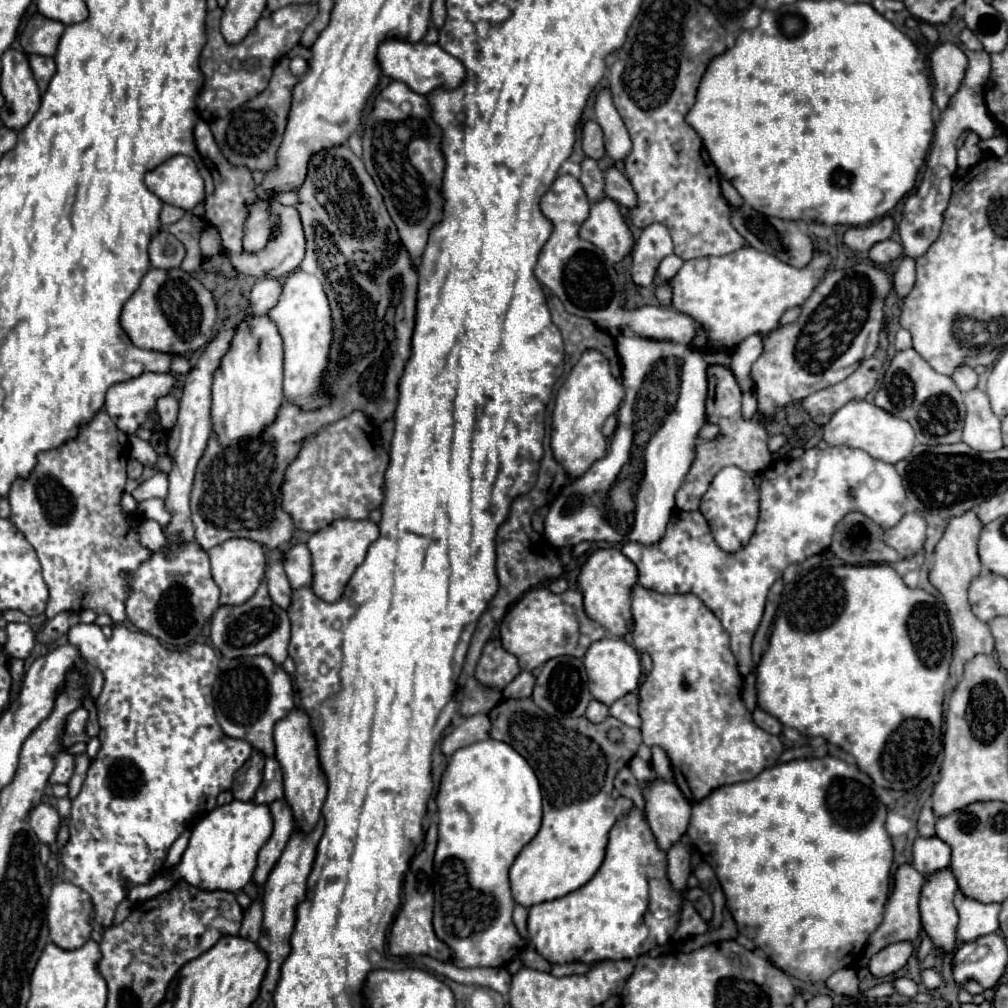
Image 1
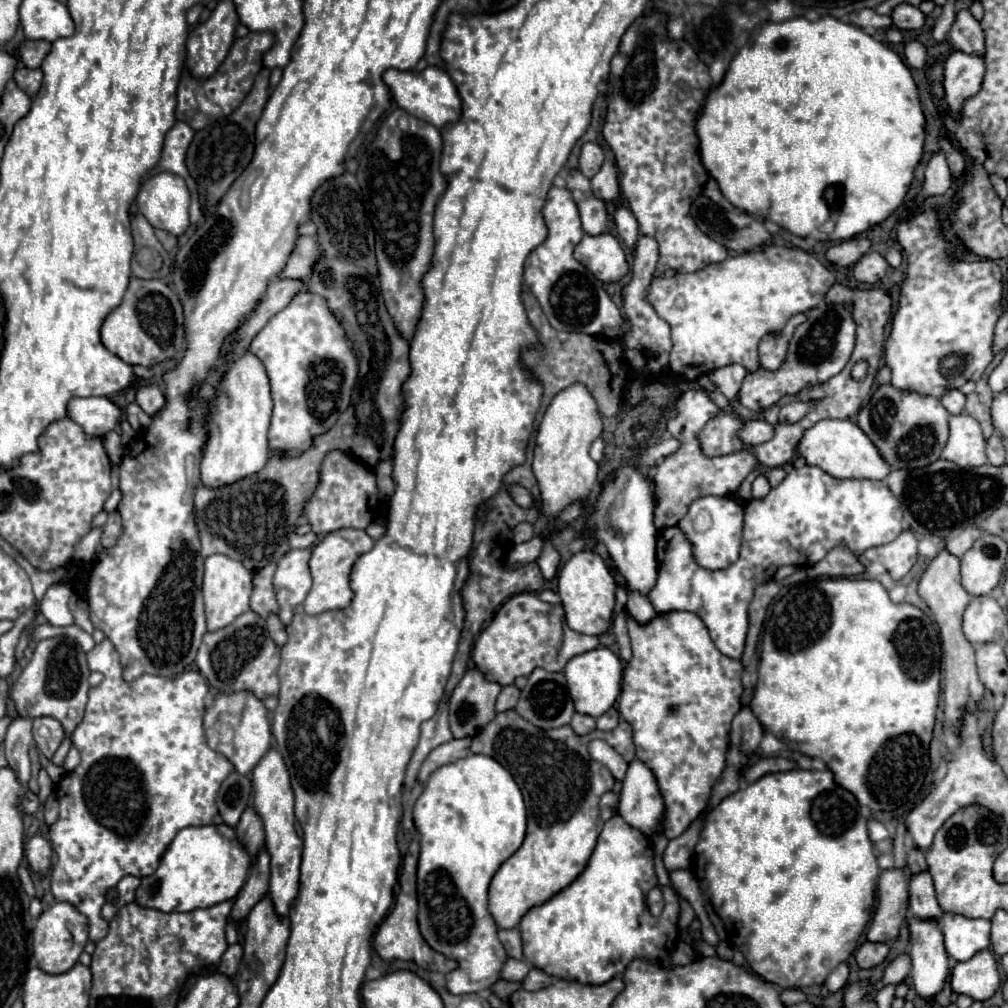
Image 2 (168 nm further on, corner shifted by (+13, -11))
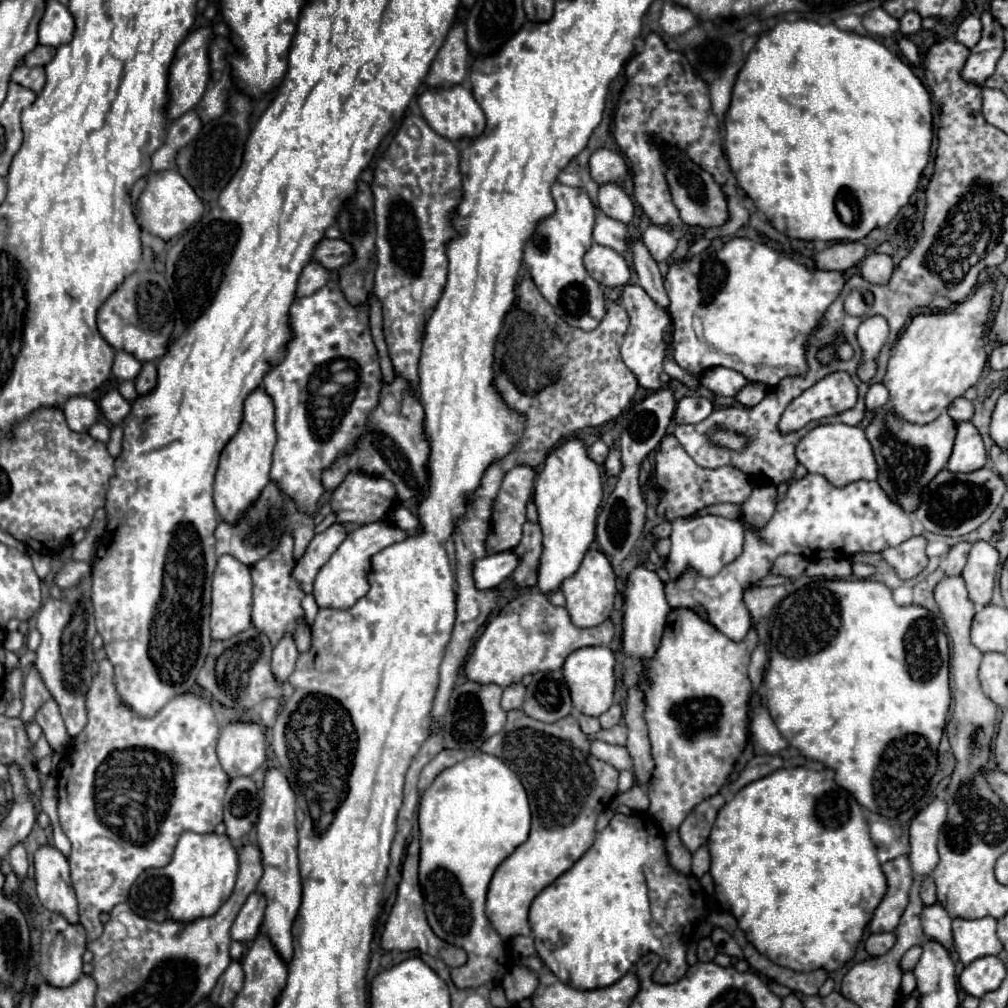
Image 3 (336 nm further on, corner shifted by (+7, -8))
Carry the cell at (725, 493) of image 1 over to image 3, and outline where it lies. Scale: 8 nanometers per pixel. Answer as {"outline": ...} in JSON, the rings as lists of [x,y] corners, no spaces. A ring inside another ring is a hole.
{"outline":[[[694,515],[694,517],[680,517],[672,521],[672,549],[668,555],[668,573],[670,577],[678,577],[692,567],[700,571],[704,577],[714,577],[724,565],[732,563],[742,553],[744,543],[744,521],[740,519],[726,519],[718,515]]]}

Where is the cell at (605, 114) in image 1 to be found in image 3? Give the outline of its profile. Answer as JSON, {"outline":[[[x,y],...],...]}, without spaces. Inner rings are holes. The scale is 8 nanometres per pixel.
{"outline":[[[616,181],[602,183],[598,189],[598,207],[612,219],[630,223],[634,217],[634,203]]]}

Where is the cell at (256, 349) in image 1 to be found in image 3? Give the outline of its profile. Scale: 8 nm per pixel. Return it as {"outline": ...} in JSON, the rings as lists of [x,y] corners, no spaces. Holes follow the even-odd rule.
{"outline":[[[256,387],[244,401],[244,417],[238,427],[238,433],[226,443],[220,453],[220,463],[214,481],[214,505],[220,519],[230,523],[238,521],[244,509],[258,499],[262,487],[270,481],[274,443],[274,403],[262,387]]]}

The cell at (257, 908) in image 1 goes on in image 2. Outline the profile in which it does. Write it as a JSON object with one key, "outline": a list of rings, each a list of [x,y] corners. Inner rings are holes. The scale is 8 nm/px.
{"outline":[[[234,944],[234,946],[228,946],[228,950],[224,952],[222,956],[222,962],[218,964],[218,972],[232,978],[238,970],[238,964],[240,964],[240,958],[242,958],[242,946],[240,944]]]}

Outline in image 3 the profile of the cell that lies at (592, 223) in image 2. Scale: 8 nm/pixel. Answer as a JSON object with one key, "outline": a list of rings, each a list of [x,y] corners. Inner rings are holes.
{"outline":[[[602,211],[596,213],[596,225],[594,225],[592,235],[598,245],[612,247],[618,253],[624,253],[628,249],[626,225],[622,225],[620,221],[614,221],[612,217],[606,217],[606,213],[602,213]]]}

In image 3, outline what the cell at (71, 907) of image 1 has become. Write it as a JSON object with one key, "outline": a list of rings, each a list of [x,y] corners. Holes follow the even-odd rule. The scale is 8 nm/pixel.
{"outline":[[[56,915],[50,925],[42,931],[42,943],[40,943],[40,977],[56,987],[68,987],[82,975],[82,955],[86,951],[86,929],[76,923],[70,925],[62,915]]]}

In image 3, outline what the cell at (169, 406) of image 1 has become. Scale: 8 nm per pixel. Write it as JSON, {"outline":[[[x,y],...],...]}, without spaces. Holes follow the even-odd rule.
{"outline":[[[144,363],[140,375],[136,377],[136,391],[138,395],[148,395],[158,383],[158,373],[156,373],[156,367],[154,363]]]}

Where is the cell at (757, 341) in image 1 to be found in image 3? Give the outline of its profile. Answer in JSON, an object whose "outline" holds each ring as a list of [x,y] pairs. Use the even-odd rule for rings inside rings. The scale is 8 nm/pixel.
{"outline":[[[714,367],[708,369],[702,377],[700,383],[704,387],[708,387],[712,393],[716,395],[724,395],[724,397],[734,397],[748,381],[746,377],[742,377],[742,373],[728,369],[728,367]]]}

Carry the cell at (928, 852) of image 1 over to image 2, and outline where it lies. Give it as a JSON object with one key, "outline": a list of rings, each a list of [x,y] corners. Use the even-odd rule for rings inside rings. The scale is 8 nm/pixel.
{"outline":[[[928,872],[910,876],[910,914],[922,920],[938,920],[942,908],[934,894],[934,882]]]}

